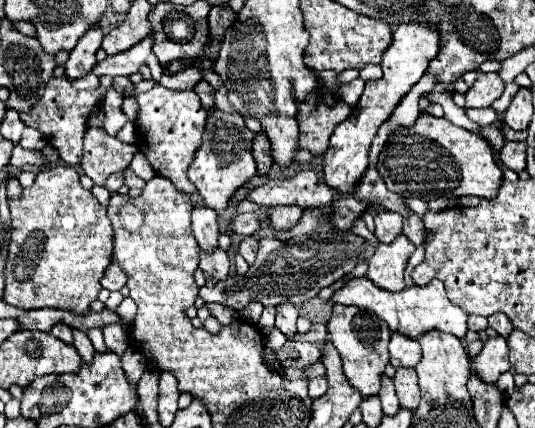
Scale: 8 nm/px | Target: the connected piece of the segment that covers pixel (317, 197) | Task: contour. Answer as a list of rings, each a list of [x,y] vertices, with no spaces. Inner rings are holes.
[[[303,170],[289,180],[269,180],[267,184],[251,190],[249,200],[265,206],[295,204],[307,210],[315,206],[327,206],[333,194],[335,192],[313,170]]]

